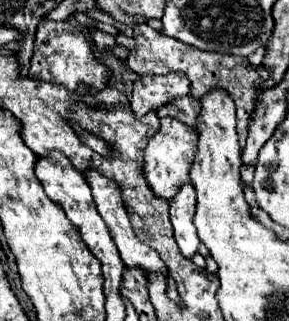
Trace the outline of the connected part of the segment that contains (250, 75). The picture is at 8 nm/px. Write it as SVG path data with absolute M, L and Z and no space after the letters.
M147 23L135 25L133 31L135 31L137 47L135 47L135 51L131 51L127 65L137 75L167 75L173 71L183 71L191 81L191 87L193 87L191 95L195 99L201 99L203 95L211 93L213 89L223 89L223 91L227 91L227 95L231 95L231 99L235 101L235 107L237 107L237 133L239 133L239 145L243 149L245 139L247 139L247 123L249 123L253 109L257 107L259 93L261 93L259 87L267 79L267 71L263 67L255 69L255 67L247 65L245 61L235 67L225 67L225 65L221 65L217 53L211 53L211 55L203 53L203 51L199 53L195 47L185 45L177 39L171 39L171 37L163 35L161 31L151 29Z

